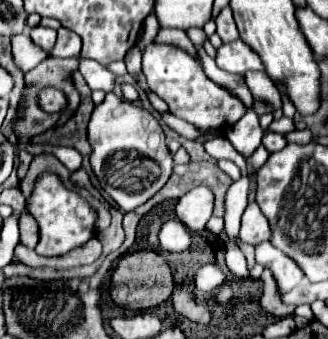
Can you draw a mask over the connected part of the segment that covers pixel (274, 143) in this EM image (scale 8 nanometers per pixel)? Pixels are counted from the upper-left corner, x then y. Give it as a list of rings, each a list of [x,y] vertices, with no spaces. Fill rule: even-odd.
[[[268,131],[268,133],[264,135],[262,143],[264,143],[264,147],[266,147],[270,153],[274,153],[274,151],[280,151],[282,147],[286,147],[286,143],[288,143],[288,141],[286,141],[286,137],[284,137],[284,135]]]

